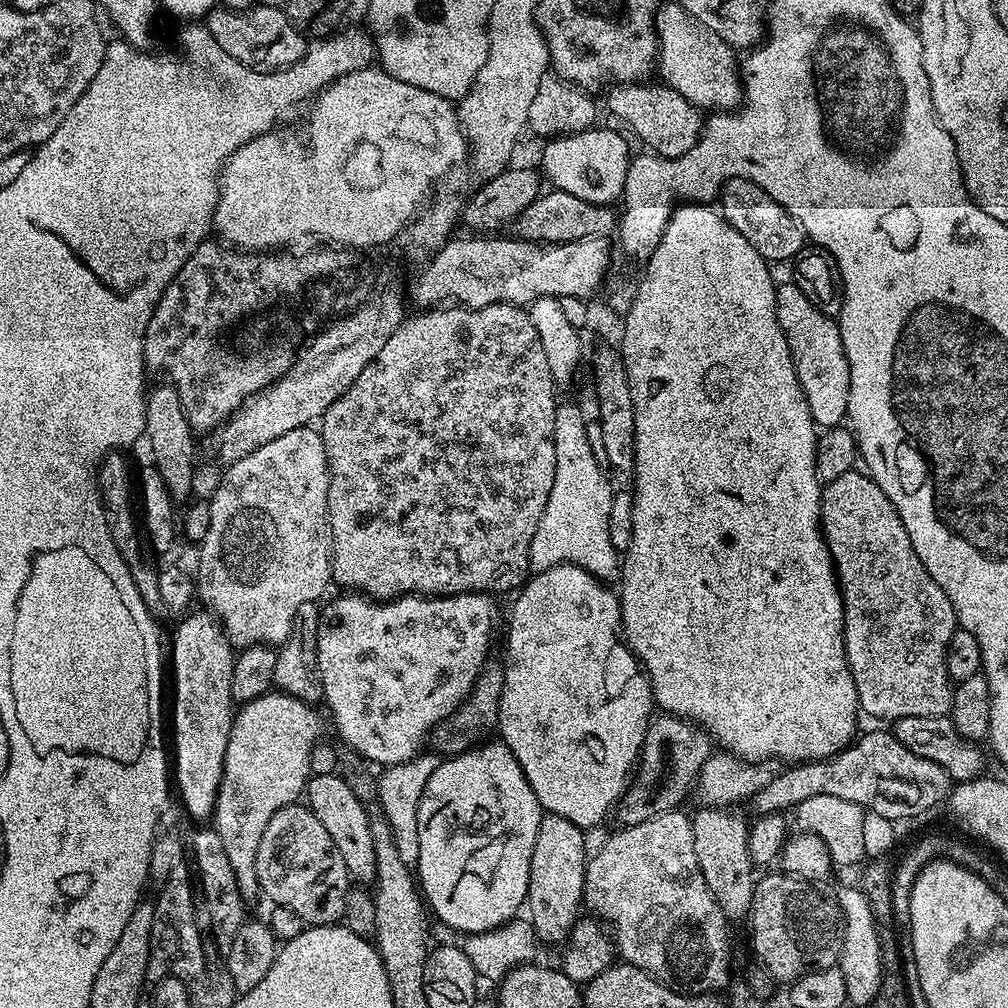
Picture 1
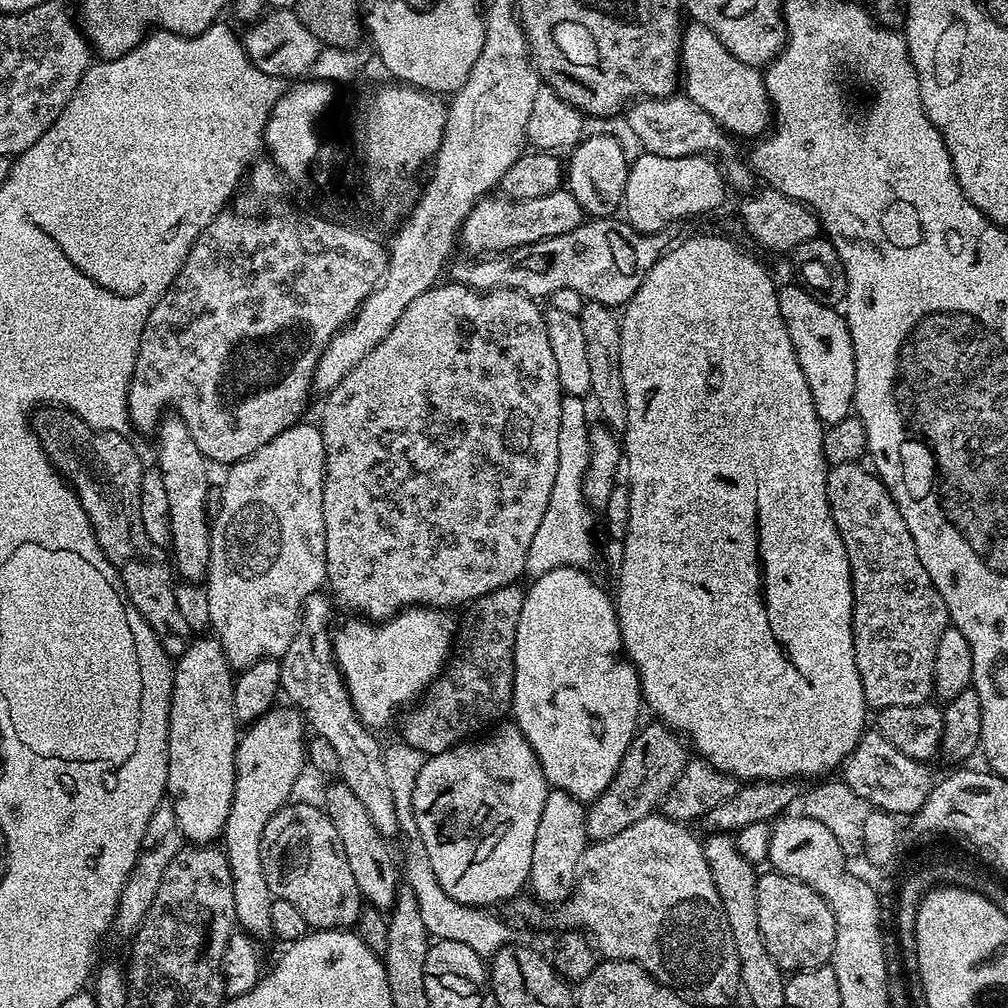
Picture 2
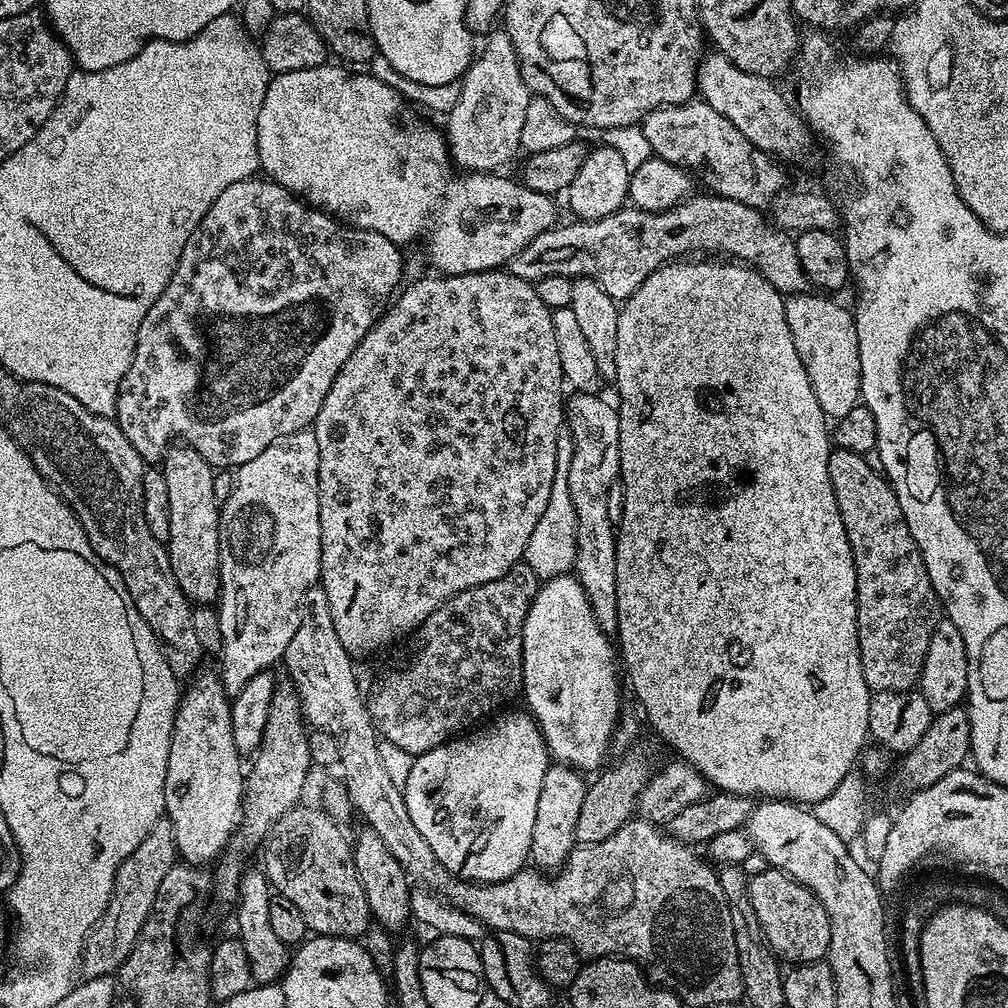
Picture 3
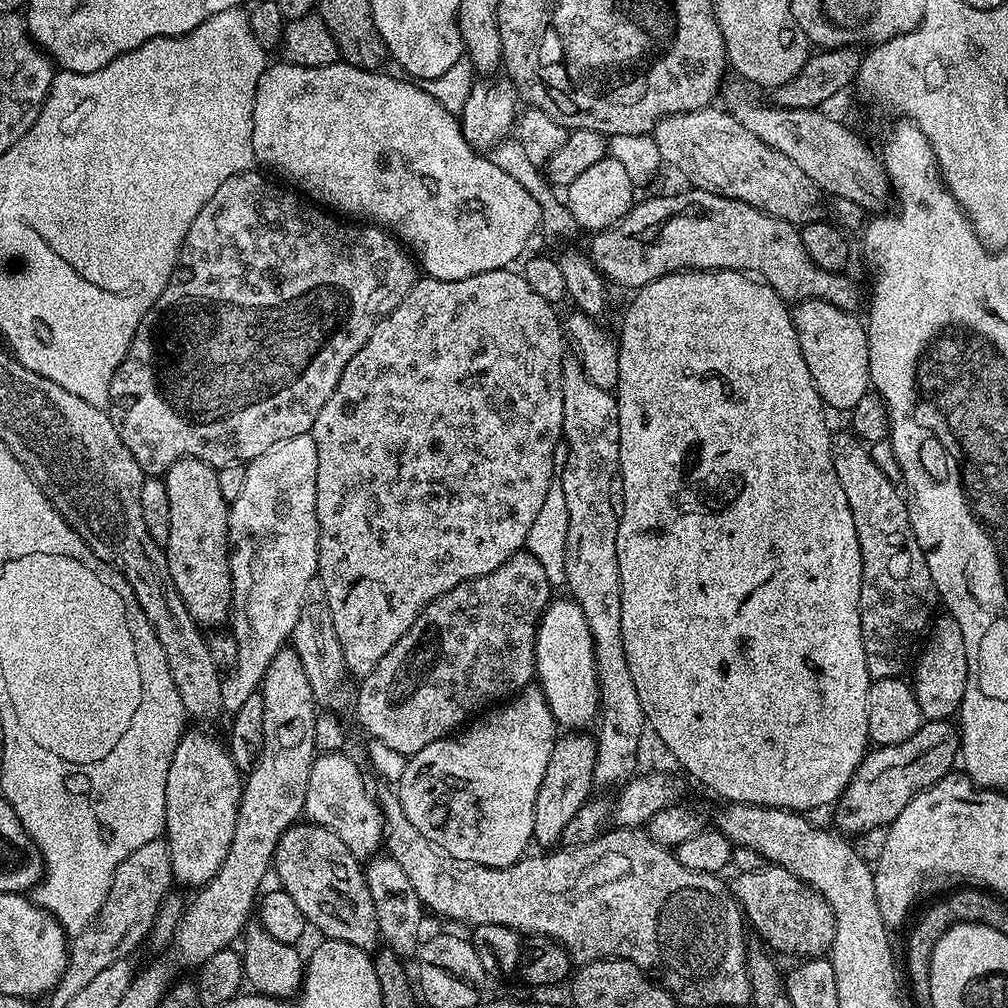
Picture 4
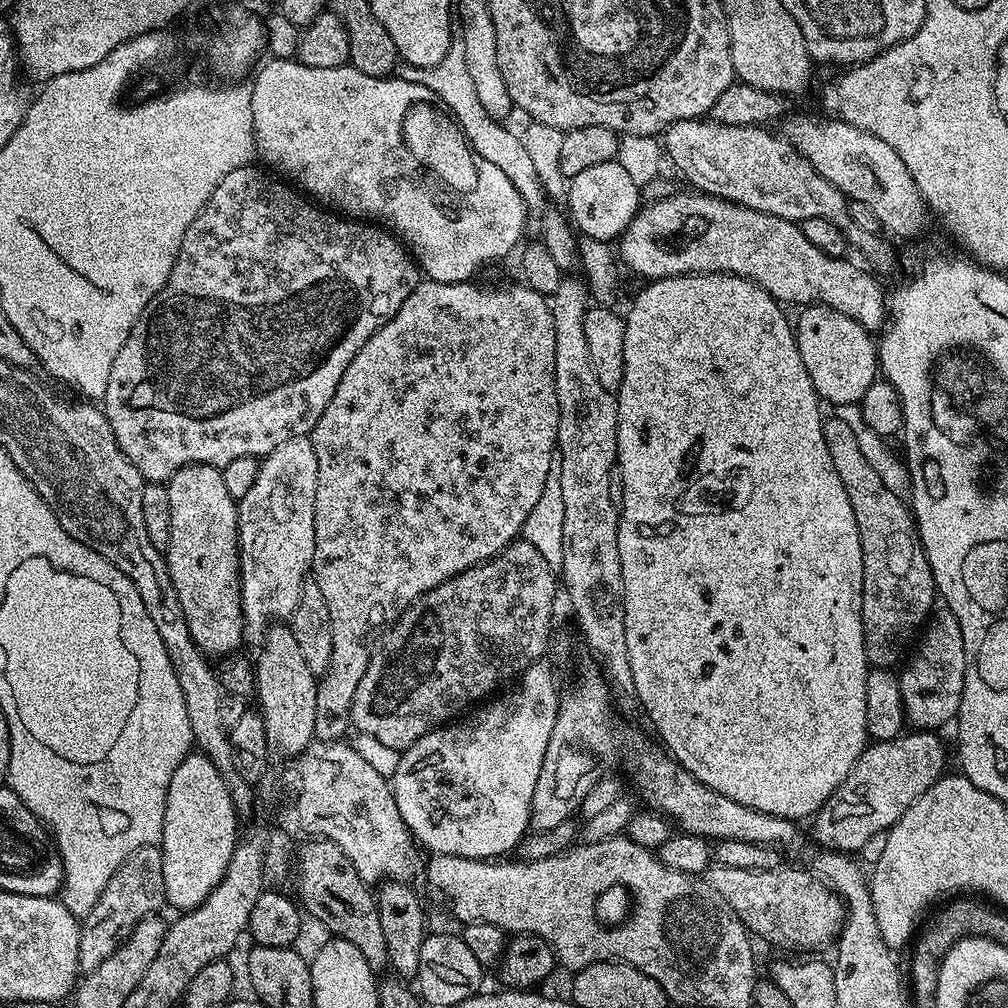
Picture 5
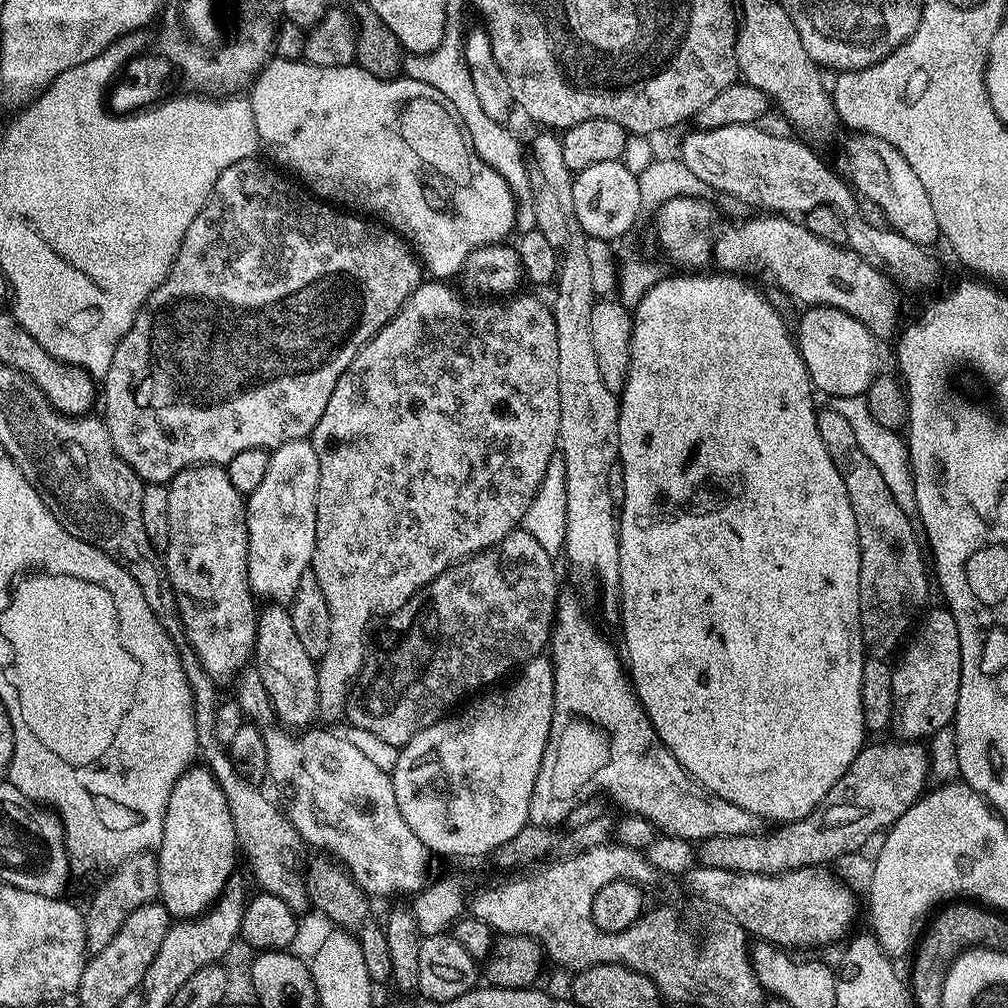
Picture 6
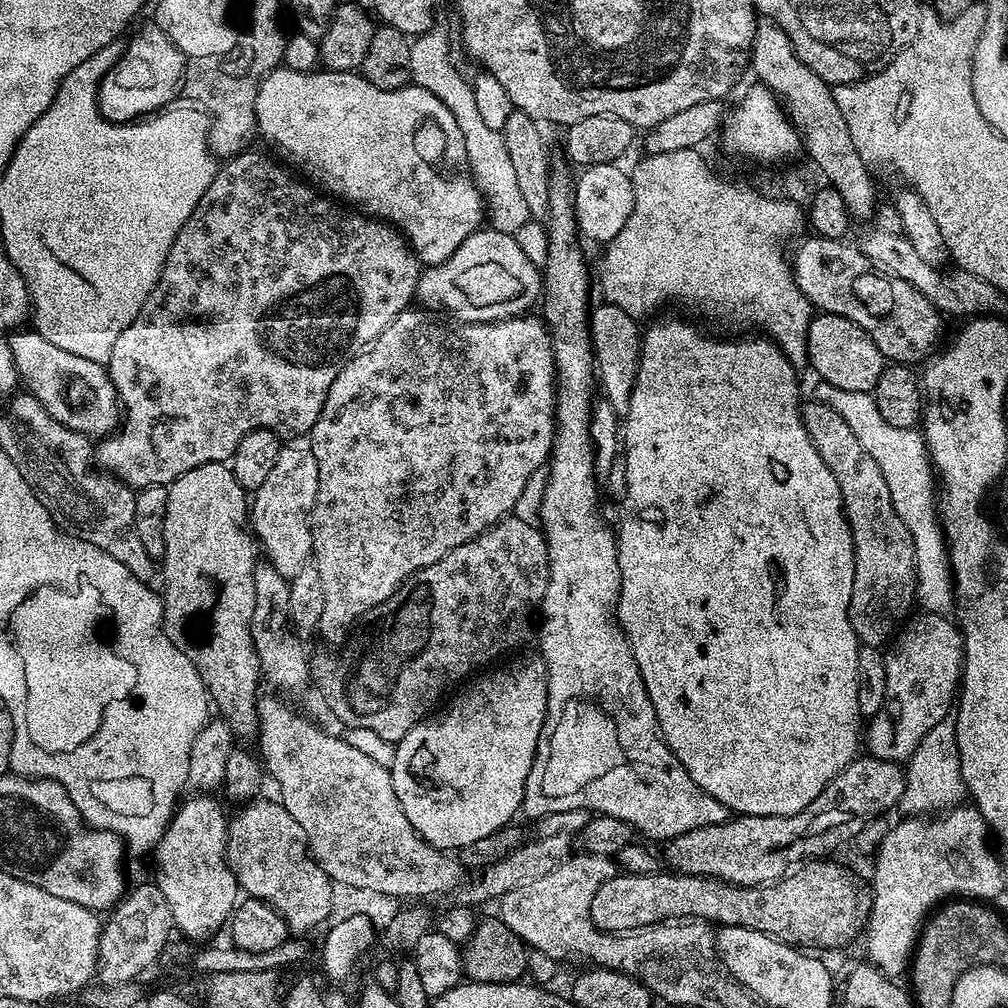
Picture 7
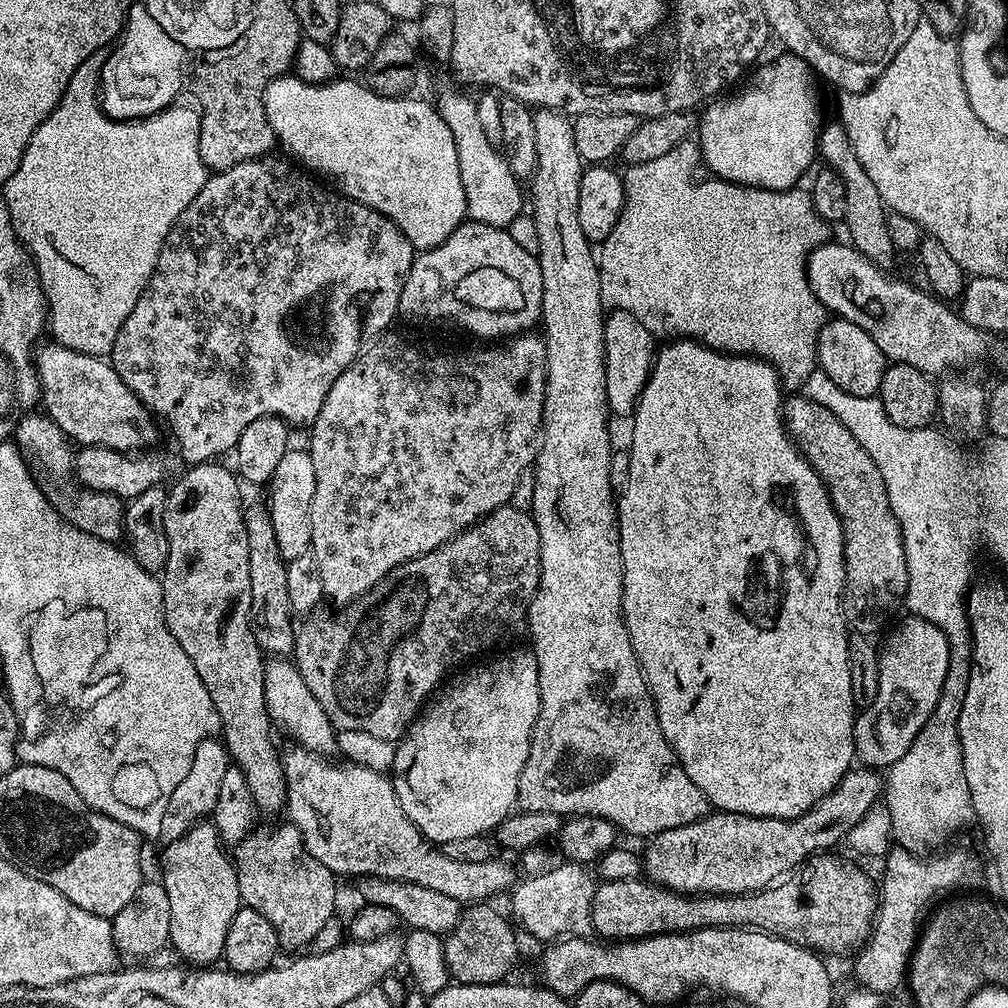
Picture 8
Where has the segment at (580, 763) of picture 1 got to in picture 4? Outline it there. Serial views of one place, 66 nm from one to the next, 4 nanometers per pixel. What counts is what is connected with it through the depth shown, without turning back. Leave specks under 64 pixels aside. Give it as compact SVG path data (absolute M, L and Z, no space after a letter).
M571 598L553 599L542 614L536 627L536 675L538 686L544 692L546 702L554 714L557 725L564 730L584 730L588 723L597 719L600 710L600 682L596 673L596 655L592 645L590 626L586 614Z

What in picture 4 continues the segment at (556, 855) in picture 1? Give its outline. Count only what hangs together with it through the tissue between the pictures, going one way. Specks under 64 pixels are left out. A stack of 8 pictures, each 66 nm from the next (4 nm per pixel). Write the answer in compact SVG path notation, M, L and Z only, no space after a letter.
M564 734L557 739L556 745L554 746L554 754L550 754L550 766L546 766L546 774L542 774L542 786L538 790L538 798L534 802L534 830L532 831L533 841L538 845L541 844L541 849L548 850L553 846L560 844L560 835L562 834L562 830L566 830L566 822L570 822L570 818L574 818L574 814L578 814L578 810L582 805L584 805L588 799L590 799L590 793L588 792L592 788L594 788L594 773L597 771L598 765L596 762L596 742L595 739L591 735L584 736L588 734Z

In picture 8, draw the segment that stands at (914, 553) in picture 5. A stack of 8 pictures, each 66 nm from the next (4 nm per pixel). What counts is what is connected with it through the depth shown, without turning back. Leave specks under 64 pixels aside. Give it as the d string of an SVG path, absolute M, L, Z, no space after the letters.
M792 394L784 402L784 425L788 428L788 435L799 448L800 453L814 466L814 470L822 478L828 491L830 502L840 519L844 531L844 618L853 633L875 637L875 632L895 614L904 604L904 595L908 589L908 575L906 574L906 550L902 542L902 530L898 518L894 518L894 510L890 506L890 498L886 494L886 482L882 482L882 474L862 450L858 438L826 410L826 406L818 406L809 396Z

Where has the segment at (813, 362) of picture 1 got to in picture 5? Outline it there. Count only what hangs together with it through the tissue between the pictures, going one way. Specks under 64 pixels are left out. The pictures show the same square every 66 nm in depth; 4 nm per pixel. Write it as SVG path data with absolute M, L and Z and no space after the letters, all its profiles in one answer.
M813 304L805 307L800 317L795 317L794 331L798 350L802 354L802 362L806 366L806 374L810 374L810 382L814 386L816 395L821 401L830 402L829 405L859 404L860 399L870 390L872 383L878 379L878 344L873 333L854 322L846 314L842 314L833 308L827 308L825 304Z

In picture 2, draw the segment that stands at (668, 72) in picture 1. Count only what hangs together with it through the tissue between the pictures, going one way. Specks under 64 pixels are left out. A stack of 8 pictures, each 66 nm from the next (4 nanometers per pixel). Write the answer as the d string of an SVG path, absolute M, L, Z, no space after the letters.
M695 22L689 25L689 28L687 25L683 29L680 38L683 91L733 137L763 137L774 120L772 101L768 99L763 75L746 62L738 62L738 58L722 46L720 39L709 28Z

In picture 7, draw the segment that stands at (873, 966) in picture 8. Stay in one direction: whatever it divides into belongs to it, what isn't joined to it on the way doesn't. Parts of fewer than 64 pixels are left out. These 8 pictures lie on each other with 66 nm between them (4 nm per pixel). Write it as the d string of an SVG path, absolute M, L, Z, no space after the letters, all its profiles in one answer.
M957 806L941 814L904 818L901 824L896 824L893 828L891 825L885 831L882 842L875 849L876 865L872 868L872 880L870 879L872 905L866 935L863 937L864 944L868 947L867 959L885 976L899 977L899 972L909 967L926 917L941 902L947 901L951 896L992 902L992 899L1003 890L1005 869L997 853L993 849L992 852L988 849L988 840L990 841L988 823L974 806Z

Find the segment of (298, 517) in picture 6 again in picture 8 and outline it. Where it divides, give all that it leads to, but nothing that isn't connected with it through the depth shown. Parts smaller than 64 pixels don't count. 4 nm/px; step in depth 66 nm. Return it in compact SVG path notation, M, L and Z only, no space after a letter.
M289 450L272 474L272 493L266 501L266 509L274 526L274 537L278 540L278 550L286 562L306 554L312 547L310 530L310 502L314 502L316 475L314 462L307 451Z

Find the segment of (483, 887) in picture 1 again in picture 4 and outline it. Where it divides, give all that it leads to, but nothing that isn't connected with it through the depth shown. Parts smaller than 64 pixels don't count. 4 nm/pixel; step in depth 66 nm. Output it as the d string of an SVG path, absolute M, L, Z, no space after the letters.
M529 686L507 702L485 711L483 715L473 719L467 726L461 727L455 734L444 736L438 742L430 742L430 746L426 746L426 750L418 750L418 754L407 757L402 770L402 778L398 782L398 795L402 802L402 810L406 814L406 818L410 818L410 822L414 822L414 826L418 826L418 830L422 830L425 838L441 852L448 853L456 859L465 859L466 862L485 864L488 868L510 866L521 860L529 851L528 844L533 843L534 802L538 798L538 790L542 786L542 774L546 774L546 766L550 766L550 754L554 754L557 739L558 725L546 702L544 692L539 686Z

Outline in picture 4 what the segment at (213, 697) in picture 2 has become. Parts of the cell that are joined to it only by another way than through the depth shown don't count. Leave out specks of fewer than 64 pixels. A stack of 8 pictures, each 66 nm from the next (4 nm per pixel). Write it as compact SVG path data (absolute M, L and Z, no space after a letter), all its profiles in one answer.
M185 731L174 750L170 774L166 774L166 841L168 843L172 874L177 885L189 884L192 890L210 882L230 849L234 838L236 815L239 812L242 773L234 766L232 755L223 743L204 732Z

